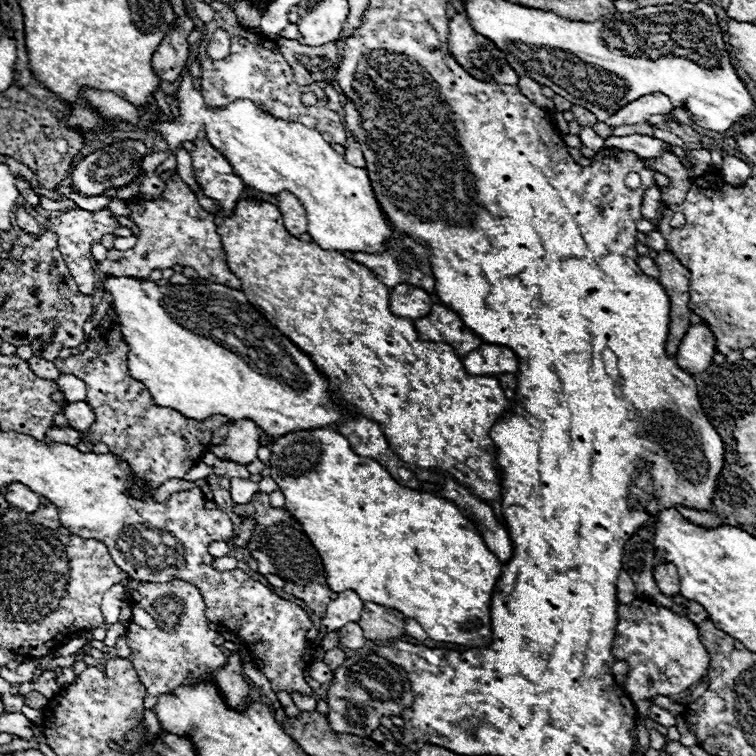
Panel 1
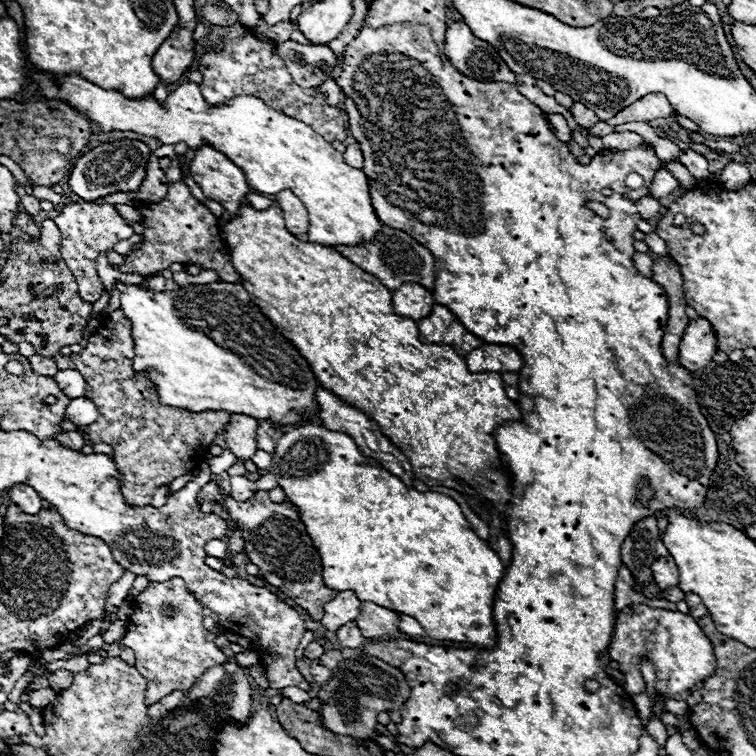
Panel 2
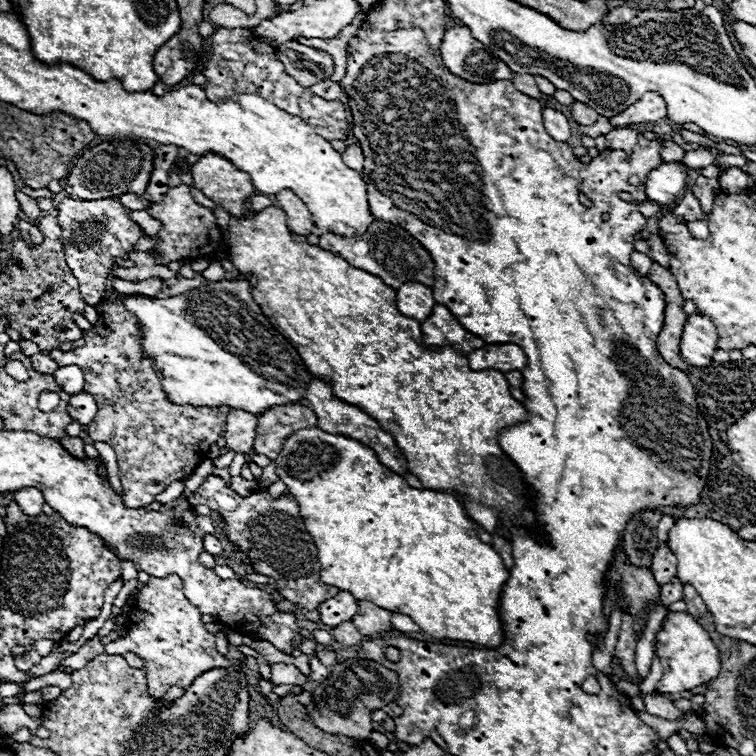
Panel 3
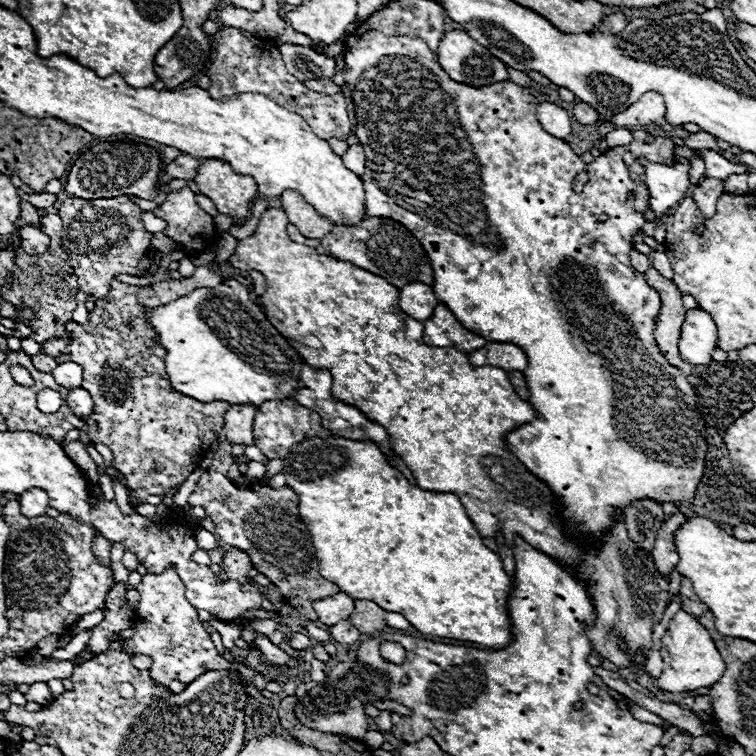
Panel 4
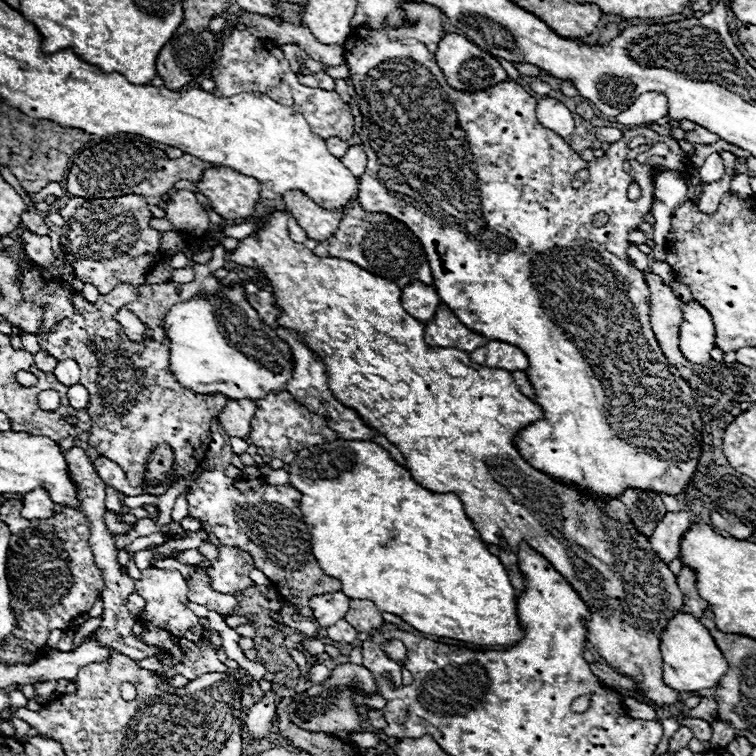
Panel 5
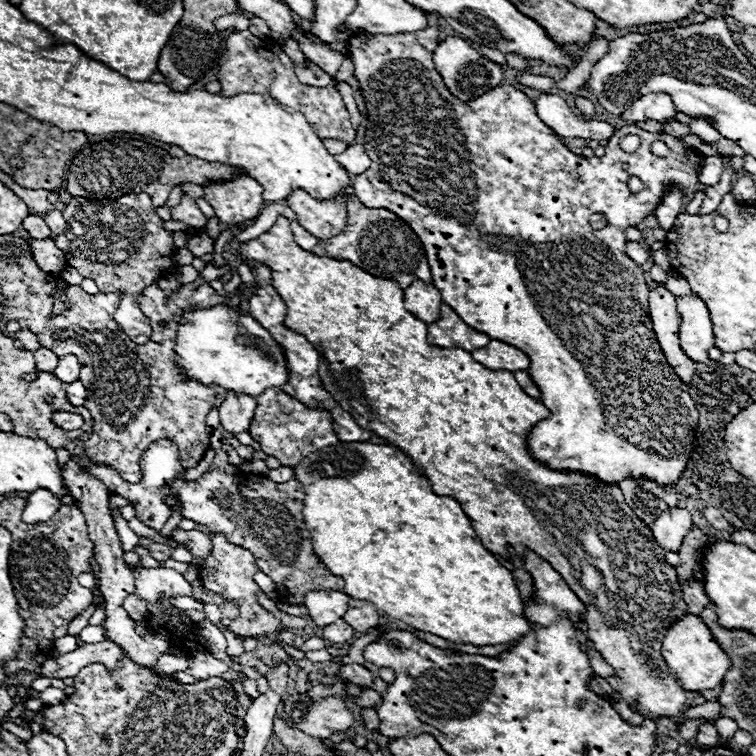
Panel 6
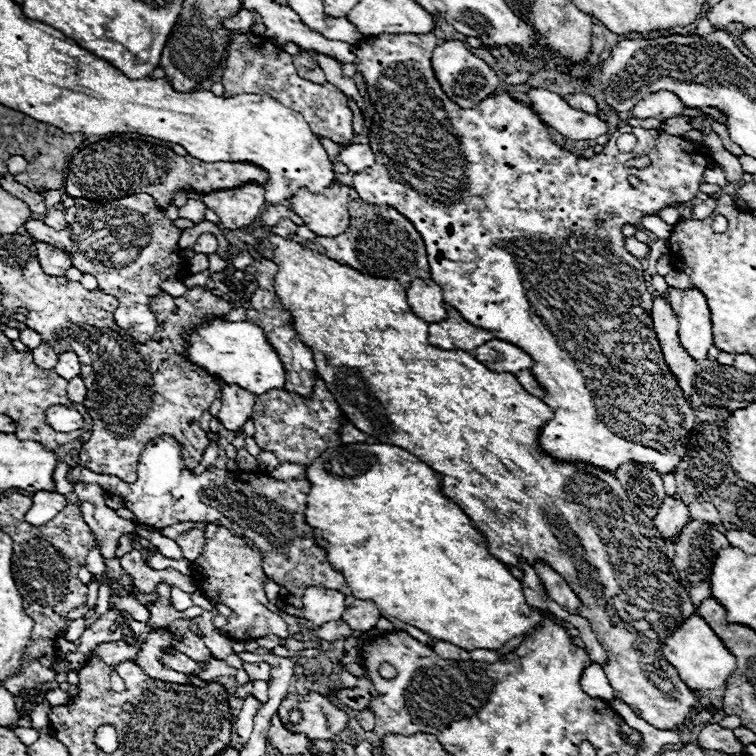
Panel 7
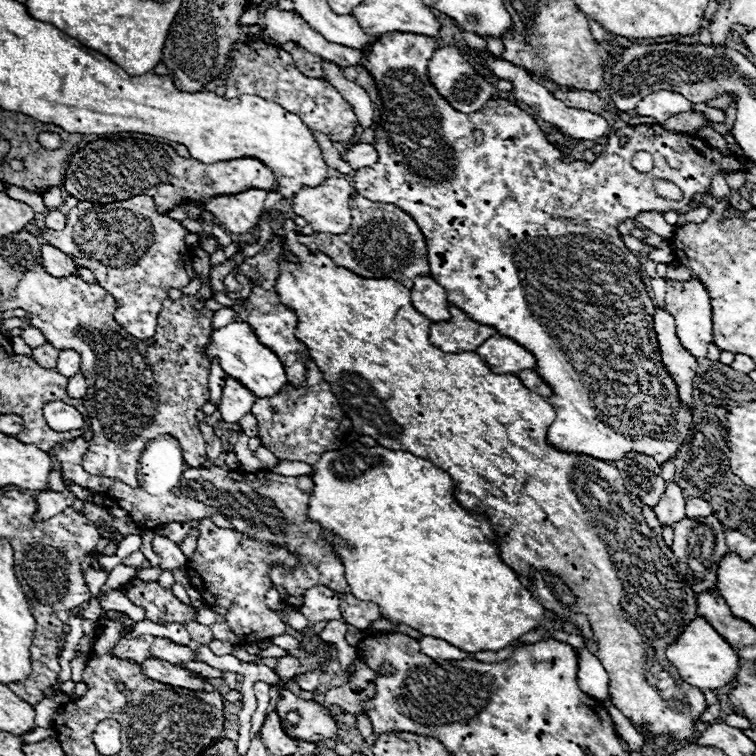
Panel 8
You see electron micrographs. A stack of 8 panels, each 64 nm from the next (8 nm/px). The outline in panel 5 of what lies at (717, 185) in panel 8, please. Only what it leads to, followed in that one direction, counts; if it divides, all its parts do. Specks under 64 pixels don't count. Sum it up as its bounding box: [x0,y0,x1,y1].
[700,154,724,182]

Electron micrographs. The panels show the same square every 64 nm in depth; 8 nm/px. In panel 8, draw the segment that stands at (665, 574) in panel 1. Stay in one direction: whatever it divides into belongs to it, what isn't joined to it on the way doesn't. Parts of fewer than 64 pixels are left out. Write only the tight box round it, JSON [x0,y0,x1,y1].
[654,482,686,526]

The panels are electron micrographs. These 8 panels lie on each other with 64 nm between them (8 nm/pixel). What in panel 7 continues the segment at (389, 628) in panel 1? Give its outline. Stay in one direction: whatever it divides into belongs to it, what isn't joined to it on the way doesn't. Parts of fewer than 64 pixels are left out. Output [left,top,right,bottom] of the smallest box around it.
[342,596,380,632]

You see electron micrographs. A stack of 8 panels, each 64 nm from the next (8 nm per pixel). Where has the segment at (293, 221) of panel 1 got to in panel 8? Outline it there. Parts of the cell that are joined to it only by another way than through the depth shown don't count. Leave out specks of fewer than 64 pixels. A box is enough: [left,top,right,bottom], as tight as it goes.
[292,178,352,234]

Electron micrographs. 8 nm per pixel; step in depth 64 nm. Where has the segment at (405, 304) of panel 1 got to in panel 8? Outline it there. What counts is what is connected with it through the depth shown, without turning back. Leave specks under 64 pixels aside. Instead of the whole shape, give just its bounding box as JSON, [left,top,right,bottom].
[412,276,450,322]

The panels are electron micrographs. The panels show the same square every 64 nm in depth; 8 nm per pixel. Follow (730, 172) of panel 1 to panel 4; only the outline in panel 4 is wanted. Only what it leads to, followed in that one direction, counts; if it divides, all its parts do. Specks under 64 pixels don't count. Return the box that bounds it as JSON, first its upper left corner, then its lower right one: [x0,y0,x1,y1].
[724,174,748,194]

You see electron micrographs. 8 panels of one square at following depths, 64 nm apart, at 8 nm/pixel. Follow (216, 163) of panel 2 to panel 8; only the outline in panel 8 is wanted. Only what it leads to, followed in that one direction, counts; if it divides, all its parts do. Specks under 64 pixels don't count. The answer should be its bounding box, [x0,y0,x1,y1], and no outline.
[206,188,266,234]

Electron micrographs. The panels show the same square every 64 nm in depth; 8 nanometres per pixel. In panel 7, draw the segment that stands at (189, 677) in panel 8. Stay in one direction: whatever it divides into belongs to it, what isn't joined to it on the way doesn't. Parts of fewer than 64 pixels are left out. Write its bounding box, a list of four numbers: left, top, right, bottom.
[136,632,190,684]

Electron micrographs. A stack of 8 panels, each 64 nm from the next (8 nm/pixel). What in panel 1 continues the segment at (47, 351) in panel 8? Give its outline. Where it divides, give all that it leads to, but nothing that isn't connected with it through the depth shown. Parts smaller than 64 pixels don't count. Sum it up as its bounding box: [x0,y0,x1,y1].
[28,356,60,380]

